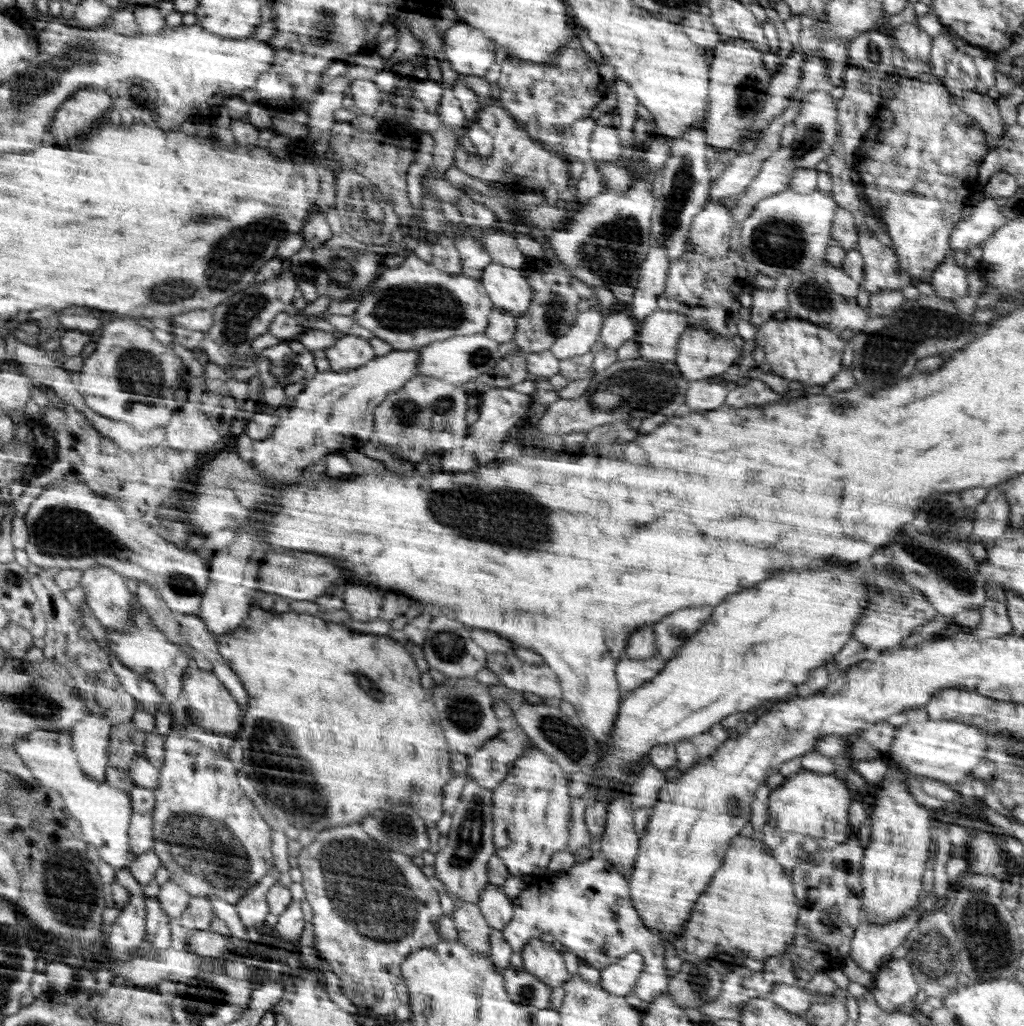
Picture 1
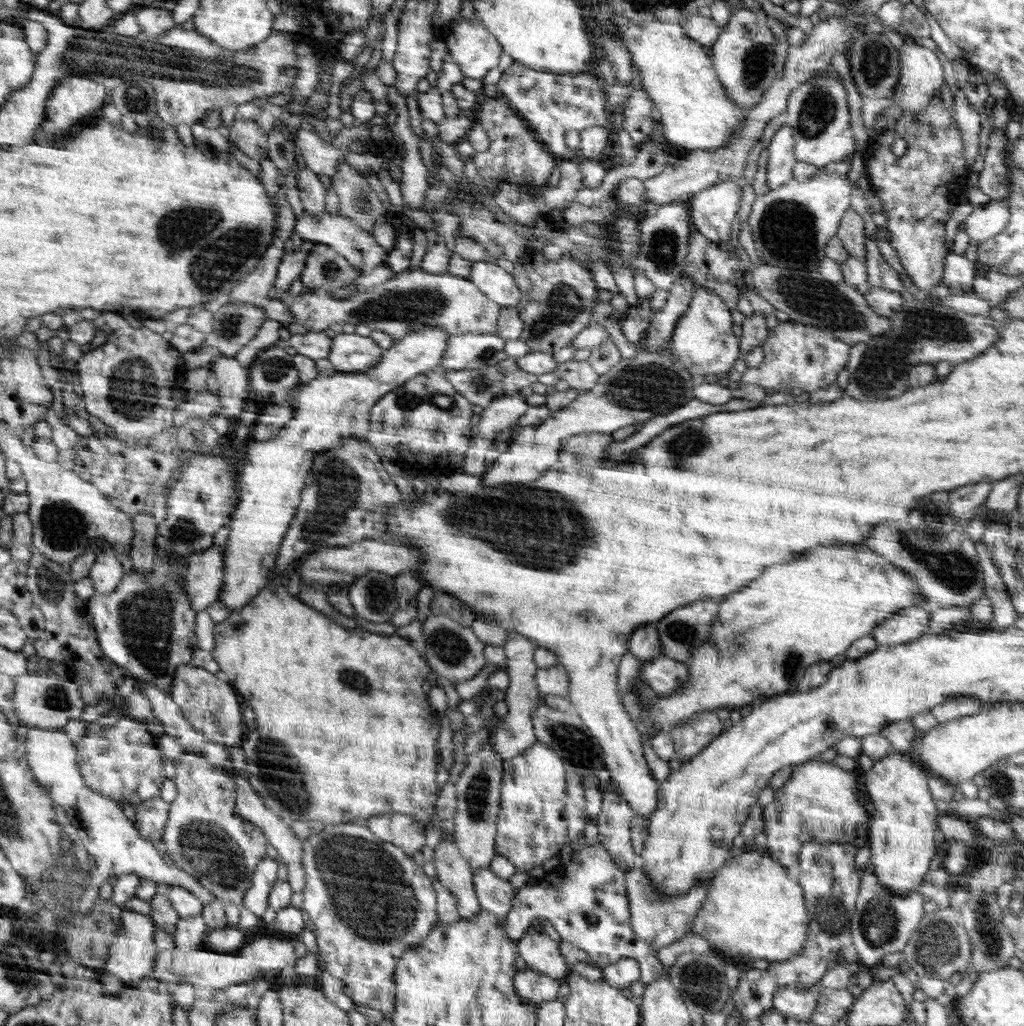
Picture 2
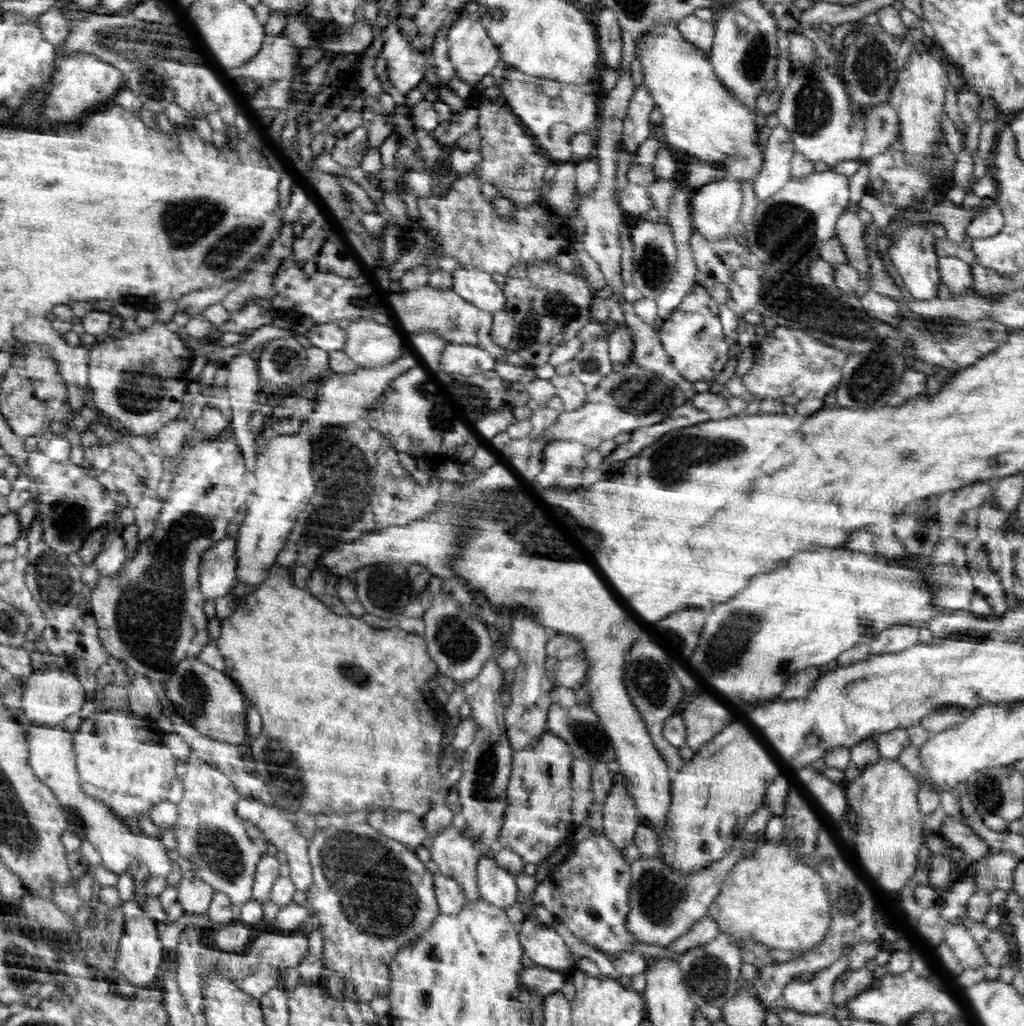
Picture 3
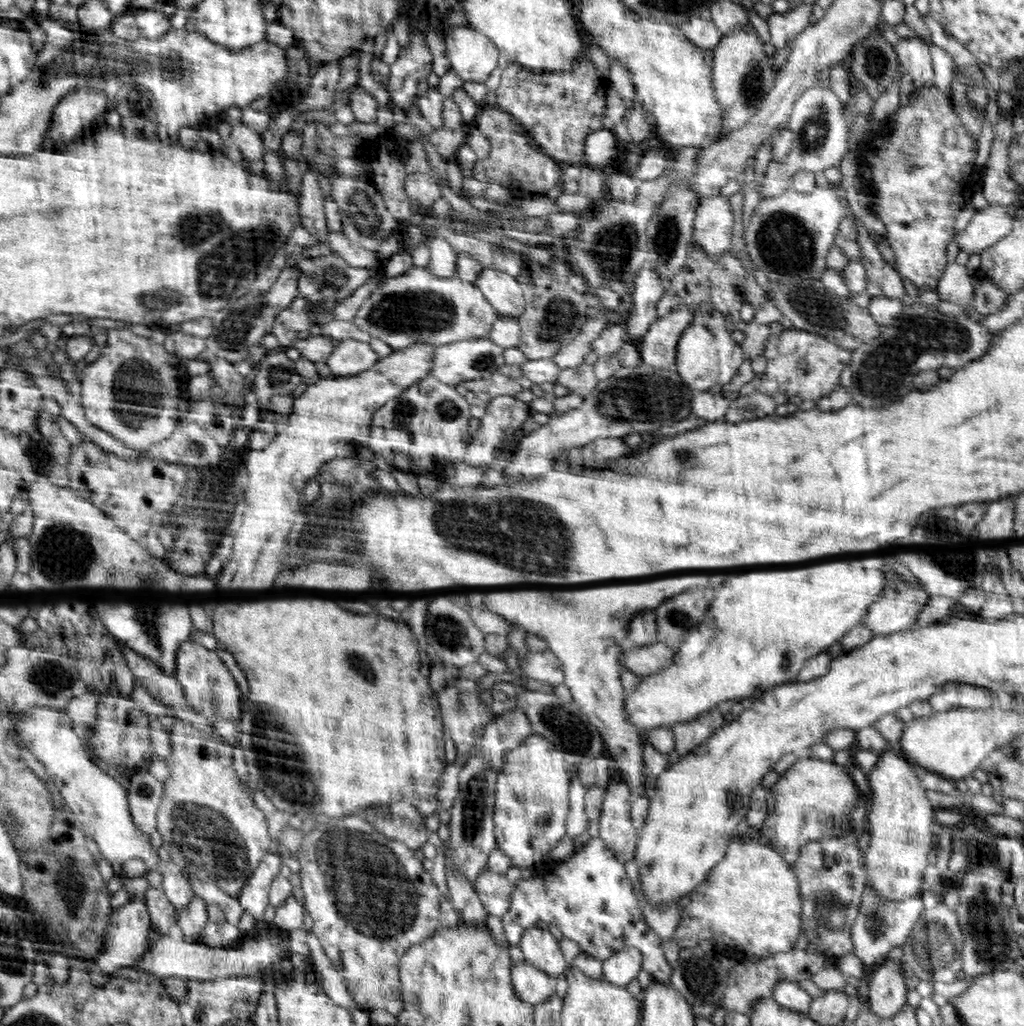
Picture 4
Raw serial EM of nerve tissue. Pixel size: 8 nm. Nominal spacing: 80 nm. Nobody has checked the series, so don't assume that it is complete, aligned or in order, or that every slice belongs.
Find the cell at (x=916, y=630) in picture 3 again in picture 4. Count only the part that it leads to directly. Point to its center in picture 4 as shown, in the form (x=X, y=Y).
(x=899, y=607)

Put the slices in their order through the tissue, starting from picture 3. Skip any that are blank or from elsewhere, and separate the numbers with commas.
3, 2, 4, 1

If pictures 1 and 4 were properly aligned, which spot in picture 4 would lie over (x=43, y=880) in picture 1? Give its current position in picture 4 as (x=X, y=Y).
(x=42, y=868)

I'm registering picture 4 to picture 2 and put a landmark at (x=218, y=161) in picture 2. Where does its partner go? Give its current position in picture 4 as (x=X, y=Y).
(x=218, y=167)

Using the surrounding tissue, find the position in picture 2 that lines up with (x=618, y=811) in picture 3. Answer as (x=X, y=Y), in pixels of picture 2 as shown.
(x=611, y=817)

